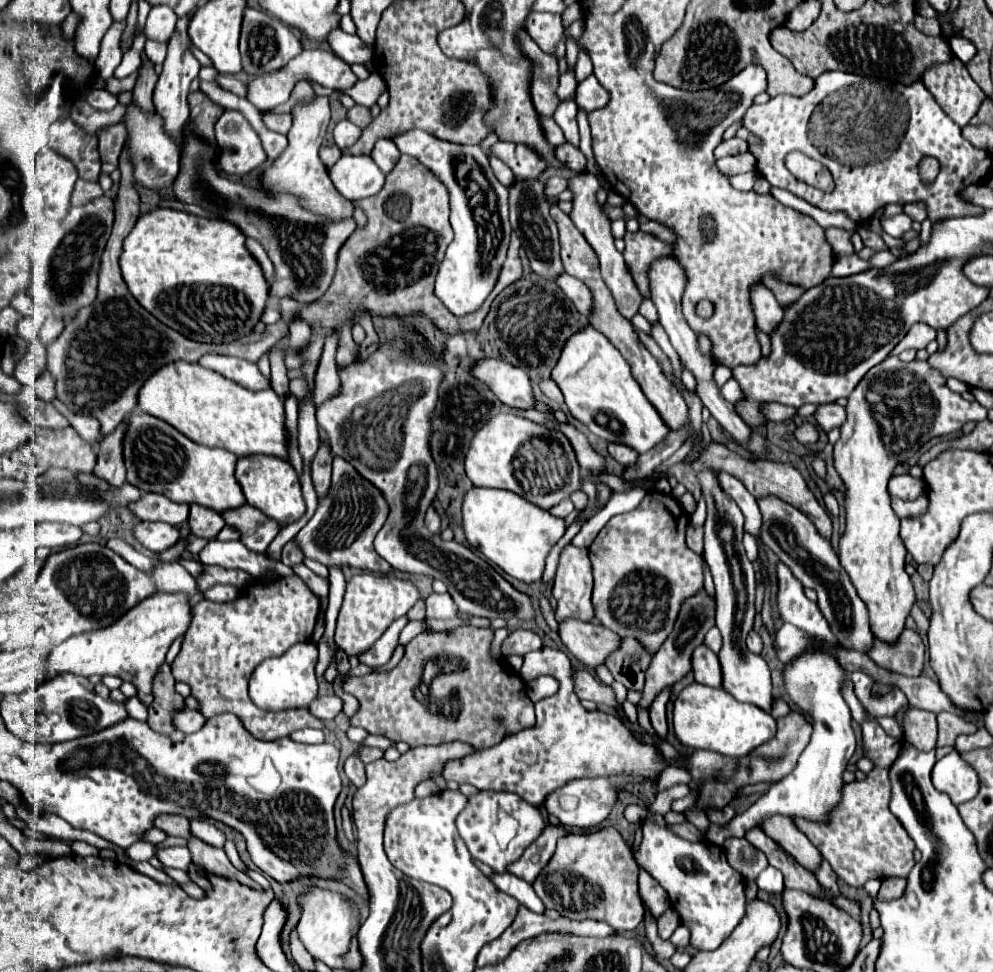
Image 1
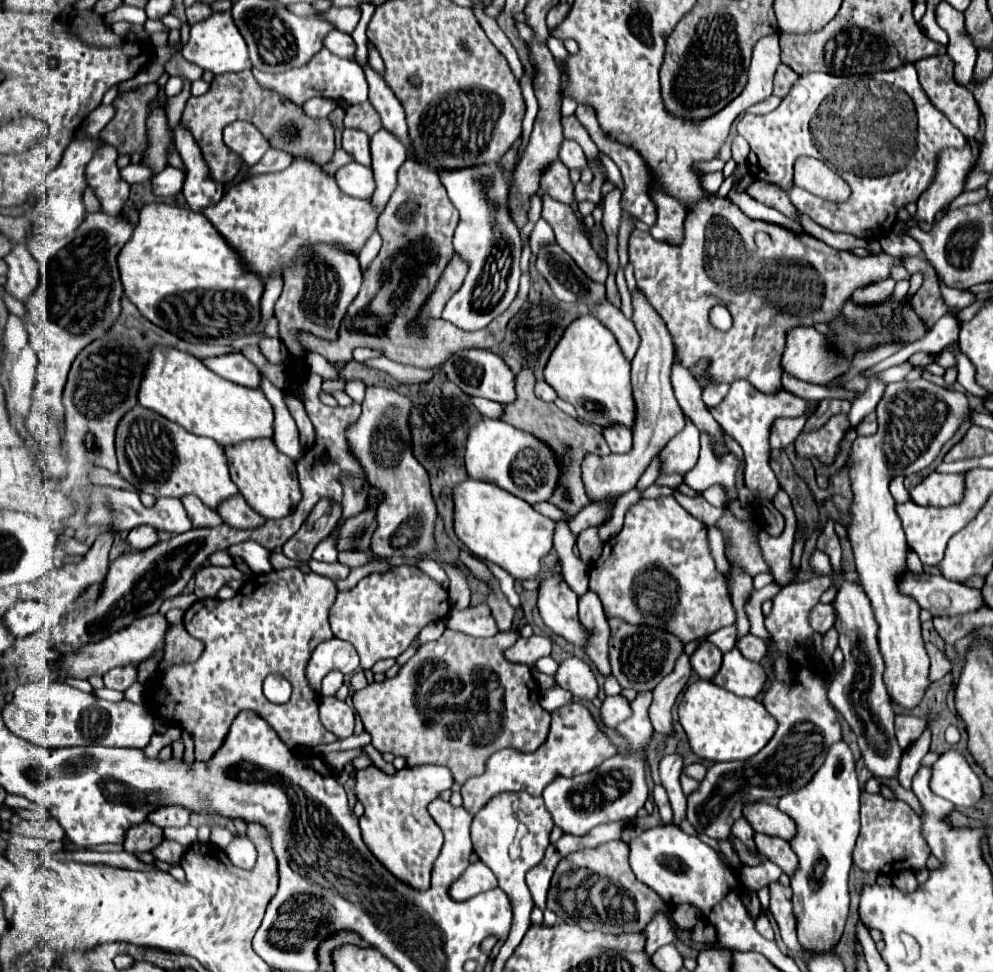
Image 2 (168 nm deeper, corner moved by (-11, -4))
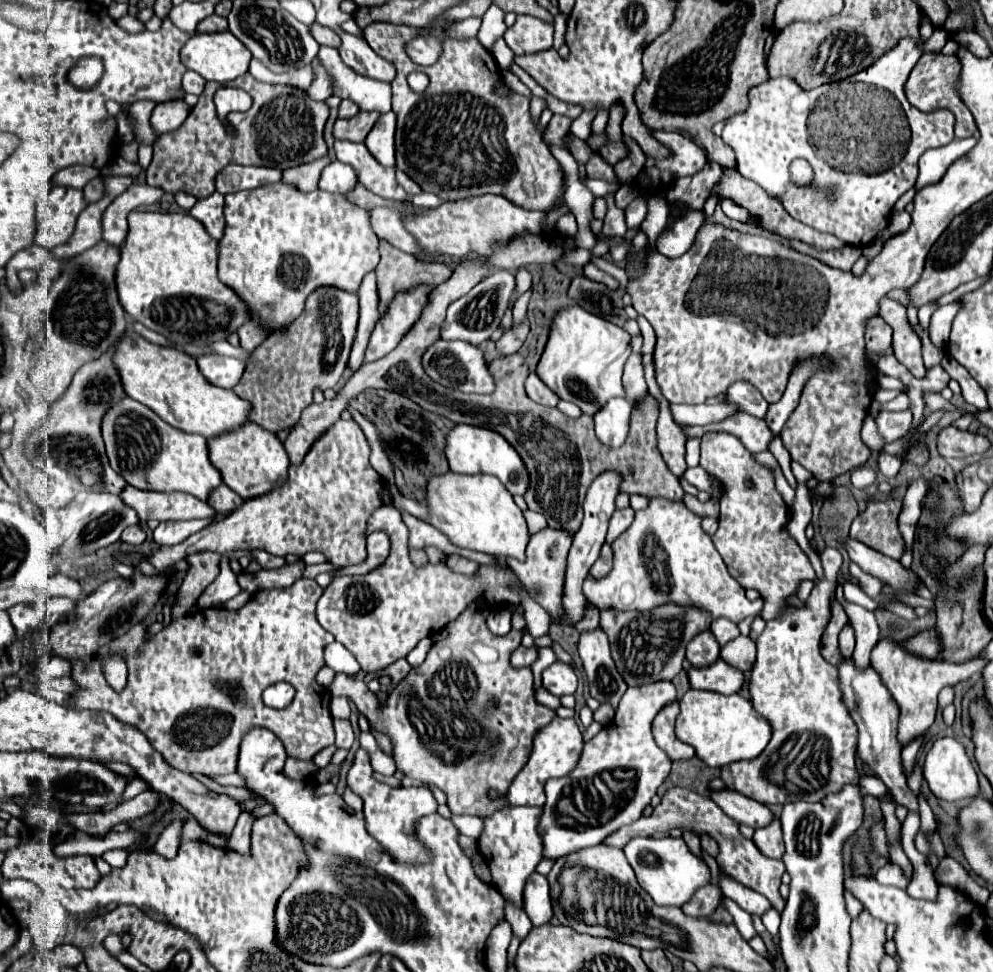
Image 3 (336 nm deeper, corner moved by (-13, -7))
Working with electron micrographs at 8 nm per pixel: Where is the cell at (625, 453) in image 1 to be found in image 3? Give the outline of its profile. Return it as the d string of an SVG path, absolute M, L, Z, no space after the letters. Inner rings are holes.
M611 398L599 414L595 414L595 432L597 438L607 446L621 446L627 438L629 430L629 416L631 416L631 402L625 398Z

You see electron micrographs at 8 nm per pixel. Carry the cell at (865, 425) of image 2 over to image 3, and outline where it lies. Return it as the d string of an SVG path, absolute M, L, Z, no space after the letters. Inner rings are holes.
M881 410L875 422L877 422L883 438L887 438L887 442L893 442L897 438L903 438L911 430L913 414L911 414L911 410L905 410L905 412Z

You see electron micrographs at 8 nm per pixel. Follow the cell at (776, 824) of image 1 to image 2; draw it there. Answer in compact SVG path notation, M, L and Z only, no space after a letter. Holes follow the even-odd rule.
M749 803L749 805L745 805L743 817L749 823L753 821L753 829L757 833L781 837L785 841L793 839L793 835L795 835L793 819L789 819L789 815L785 815L783 811L779 811L773 805L767 805L767 803Z

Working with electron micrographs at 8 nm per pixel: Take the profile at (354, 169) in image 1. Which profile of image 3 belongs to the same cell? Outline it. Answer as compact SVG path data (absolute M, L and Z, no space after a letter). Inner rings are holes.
M331 162L319 178L319 190L327 190L327 192L339 192L345 194L349 190L353 190L353 186L357 184L355 180L355 170L343 162Z

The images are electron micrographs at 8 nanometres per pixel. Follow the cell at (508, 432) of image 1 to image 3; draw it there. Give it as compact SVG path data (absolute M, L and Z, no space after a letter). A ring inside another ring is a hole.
M457 424L453 430L447 434L445 442L445 458L449 462L451 472L459 474L493 474L501 480L501 484L511 492L511 494L525 494L527 490L527 474L517 476L517 470L525 470L519 454L511 448L507 440L503 440L497 432L479 428L479 426L469 426L469 424Z

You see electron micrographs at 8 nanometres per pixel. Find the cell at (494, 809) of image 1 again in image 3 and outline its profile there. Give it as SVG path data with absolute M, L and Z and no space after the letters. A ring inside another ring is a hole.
M513 806L495 812L485 820L485 832L479 838L479 854L485 858L491 868L493 886L515 906L523 908L523 886L529 874L533 874L535 866L541 862L543 842L537 834L537 824L541 818L541 808L529 806Z

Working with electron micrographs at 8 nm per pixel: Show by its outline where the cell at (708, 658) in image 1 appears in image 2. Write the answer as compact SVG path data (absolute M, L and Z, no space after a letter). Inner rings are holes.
M703 641L699 649L691 655L691 665L701 679L711 681L721 669L721 651L711 641Z

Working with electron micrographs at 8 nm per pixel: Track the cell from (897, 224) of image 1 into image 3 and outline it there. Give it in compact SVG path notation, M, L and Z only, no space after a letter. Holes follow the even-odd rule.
M967 138L967 140L953 140L949 142L947 146L943 148L933 148L933 150L927 150L921 160L919 160L919 178L917 178L917 184L915 188L921 190L923 186L927 184L935 184L939 182L947 168L957 160L961 158L963 154L967 154L973 146L977 144L975 138Z

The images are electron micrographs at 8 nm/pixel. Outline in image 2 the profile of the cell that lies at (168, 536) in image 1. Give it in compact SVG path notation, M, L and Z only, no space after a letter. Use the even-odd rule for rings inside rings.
M141 525L141 527L135 527L131 529L129 533L129 545L137 551L145 551L153 545L157 545L159 541L159 535L157 535L157 529L155 527L149 527L149 525Z

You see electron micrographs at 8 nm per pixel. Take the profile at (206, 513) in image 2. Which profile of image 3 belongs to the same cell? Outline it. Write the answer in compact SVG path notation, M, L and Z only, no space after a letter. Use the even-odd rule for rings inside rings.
M125 486L121 498L127 506L131 506L139 514L139 522L191 520L191 518L215 516L215 510L207 502L199 502L199 498L191 498L191 494L179 494L179 492L167 494Z

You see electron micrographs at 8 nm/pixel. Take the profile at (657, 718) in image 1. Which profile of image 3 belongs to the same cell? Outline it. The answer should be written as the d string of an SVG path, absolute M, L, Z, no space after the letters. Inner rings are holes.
M683 832L683 840L687 842L687 848L697 856L697 858L703 858L701 854L701 844L699 844L699 836L695 832Z

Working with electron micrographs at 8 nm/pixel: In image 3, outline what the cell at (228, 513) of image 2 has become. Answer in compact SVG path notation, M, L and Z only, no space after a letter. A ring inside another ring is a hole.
M225 484L213 488L207 498L207 504L211 504L215 508L215 512L221 512L221 514L233 512L237 508L235 502L241 502L241 498L235 492L231 492Z

